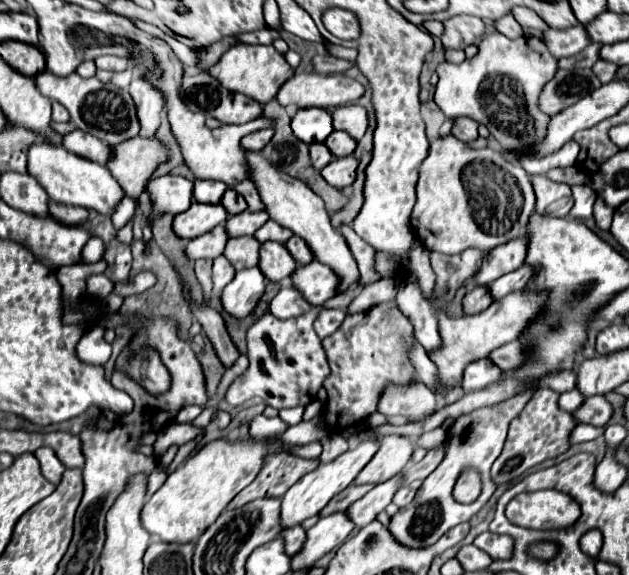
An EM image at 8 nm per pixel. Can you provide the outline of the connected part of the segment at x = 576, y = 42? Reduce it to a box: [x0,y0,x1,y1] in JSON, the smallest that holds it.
[544,26,590,58]

